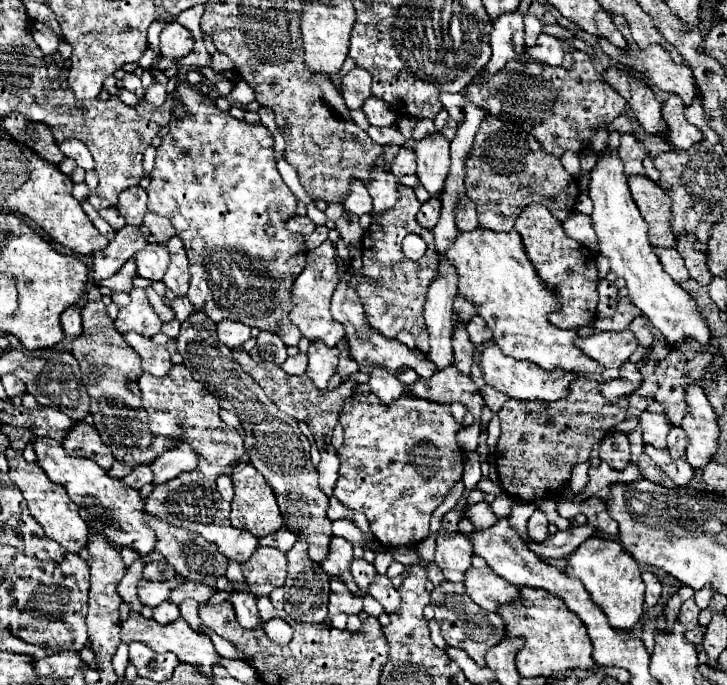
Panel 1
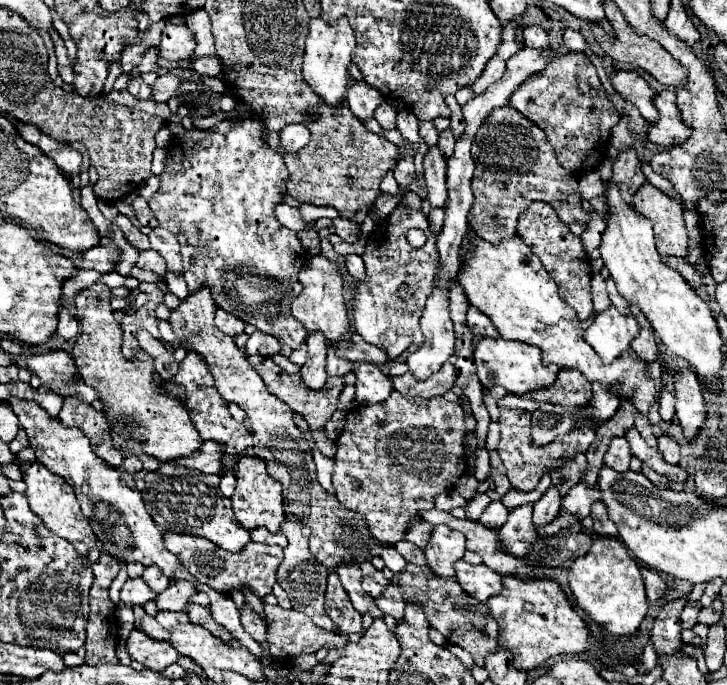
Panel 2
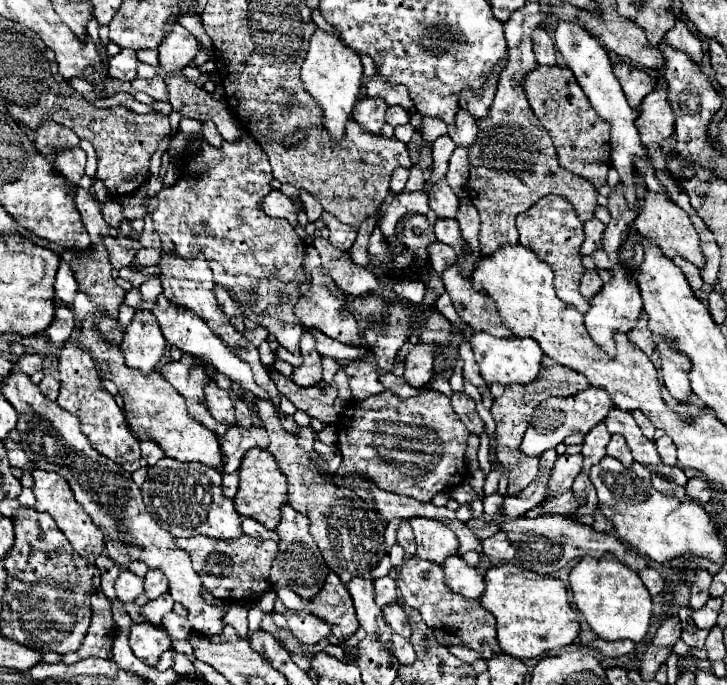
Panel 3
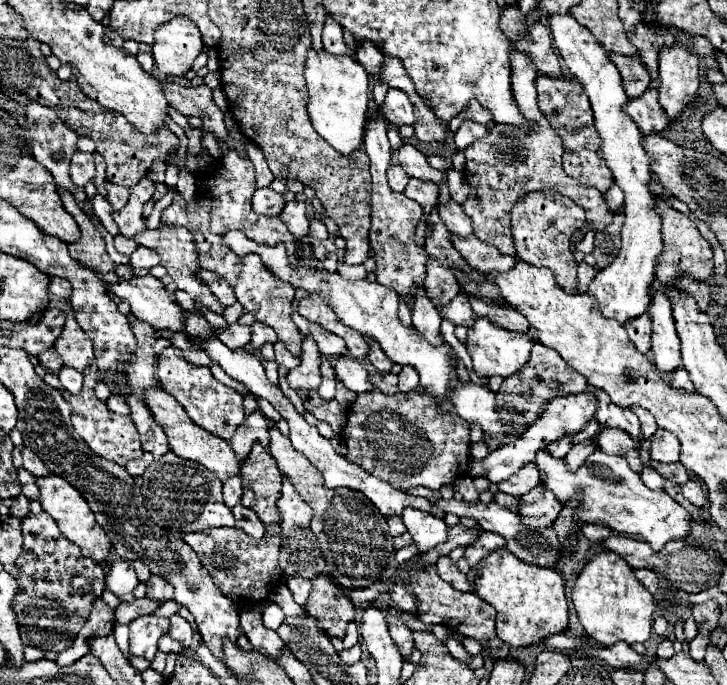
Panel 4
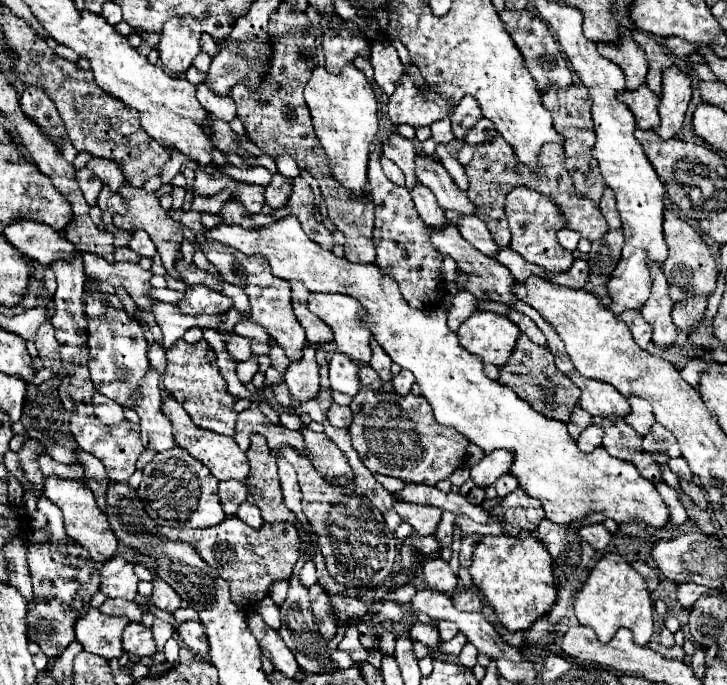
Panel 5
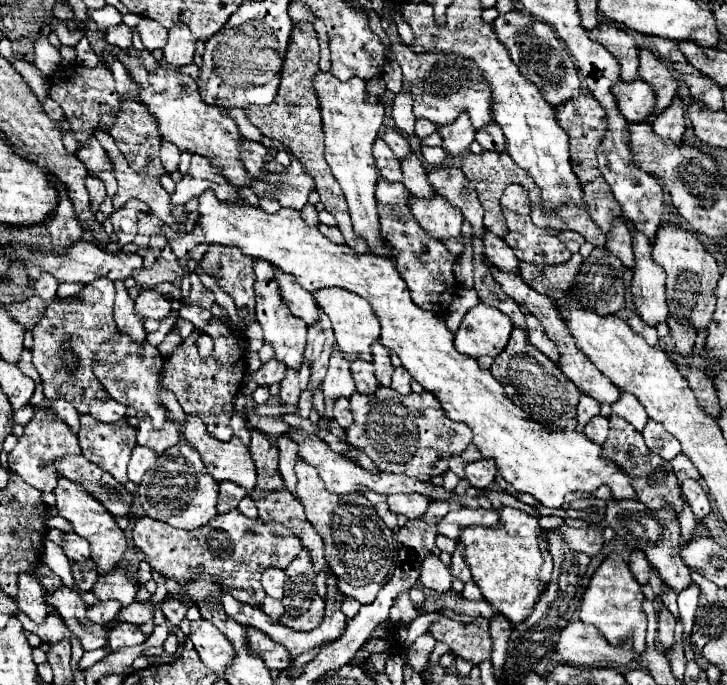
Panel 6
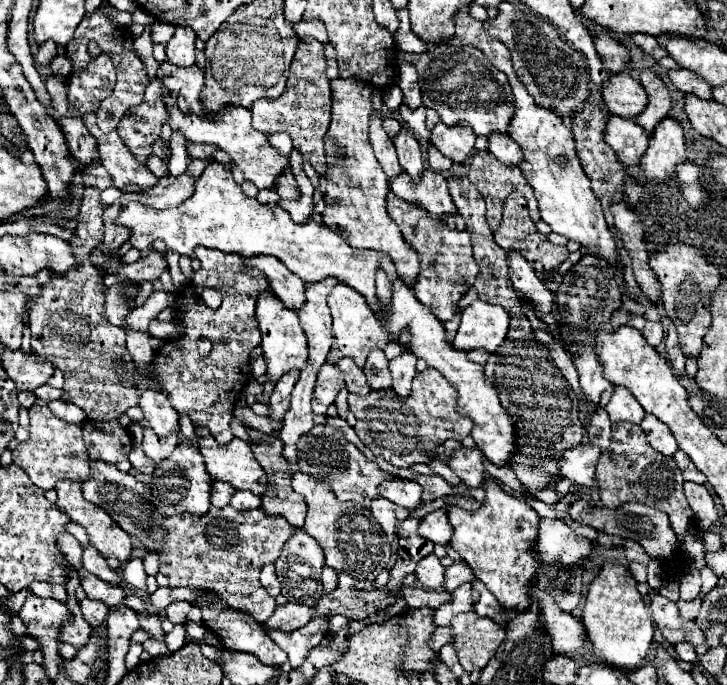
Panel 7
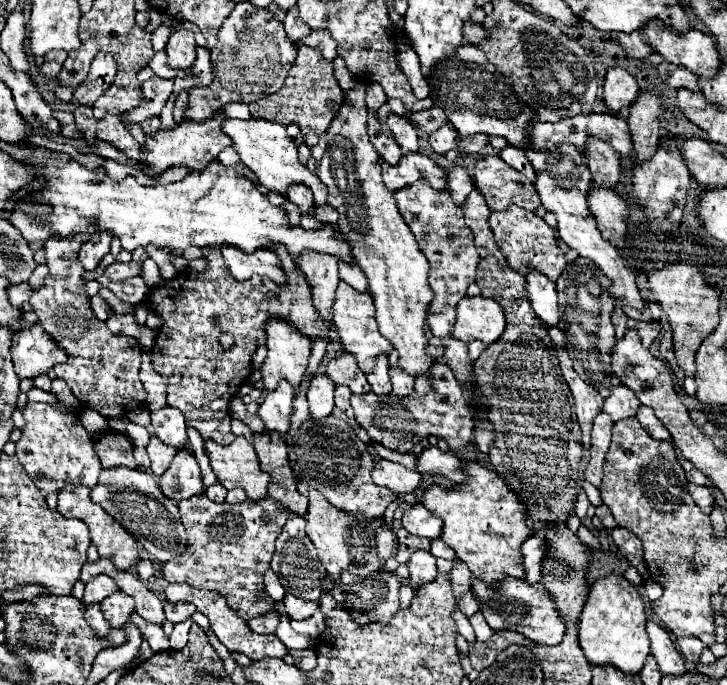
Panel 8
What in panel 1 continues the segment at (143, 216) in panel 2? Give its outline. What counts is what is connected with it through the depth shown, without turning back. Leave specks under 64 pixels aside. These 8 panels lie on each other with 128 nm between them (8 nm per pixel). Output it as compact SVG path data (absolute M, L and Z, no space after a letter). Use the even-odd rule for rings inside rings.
M146 212L146 216L144 216L144 226L150 228L150 232L154 234L156 242L160 242L160 244L166 242L170 236L176 234L174 228L172 228L172 224L170 224L166 218L162 218L162 216L154 214L154 212Z

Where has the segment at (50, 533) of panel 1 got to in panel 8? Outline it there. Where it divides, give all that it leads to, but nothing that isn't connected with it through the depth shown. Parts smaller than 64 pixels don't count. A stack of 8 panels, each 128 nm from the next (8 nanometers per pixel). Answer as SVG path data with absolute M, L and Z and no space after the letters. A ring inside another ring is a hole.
M84 486L64 488L58 494L58 512L62 516L66 516L66 518L80 518L80 520L84 520L88 524L88 528L90 528L90 538L92 538L94 546L98 548L98 554L102 558L112 560L118 570L132 570L138 564L140 550L138 550L136 540L132 538L132 534L128 530L124 530L116 520L112 520L112 516L108 516L108 512L104 512L100 508L100 504L90 500L90 490L88 488L84 488Z

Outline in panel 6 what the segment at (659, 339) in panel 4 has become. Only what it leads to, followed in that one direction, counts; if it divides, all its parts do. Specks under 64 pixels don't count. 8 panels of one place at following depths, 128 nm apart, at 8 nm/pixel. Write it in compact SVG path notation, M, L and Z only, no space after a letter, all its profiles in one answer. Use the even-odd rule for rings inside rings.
M626 222L626 226L632 230L632 246L634 246L634 278L632 278L632 296L634 304L638 308L640 318L646 324L658 324L668 318L668 306L666 306L666 290L664 290L664 270L652 260L650 256L650 240L632 228L632 224Z

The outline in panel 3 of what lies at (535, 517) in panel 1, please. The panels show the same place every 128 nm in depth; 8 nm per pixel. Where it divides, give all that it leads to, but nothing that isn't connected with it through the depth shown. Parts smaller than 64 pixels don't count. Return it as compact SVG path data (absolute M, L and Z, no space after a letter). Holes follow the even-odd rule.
M562 454L556 464L554 464L554 470L552 470L552 476L550 476L550 484L548 484L548 490L546 490L546 496L554 496L554 494L562 494L566 490L572 488L572 482L574 478L580 474L582 470L582 454Z

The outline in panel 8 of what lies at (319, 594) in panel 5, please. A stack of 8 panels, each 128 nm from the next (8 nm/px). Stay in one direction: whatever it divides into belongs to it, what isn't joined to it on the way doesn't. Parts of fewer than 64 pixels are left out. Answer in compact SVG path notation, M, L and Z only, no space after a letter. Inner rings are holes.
M272 610L272 612L266 612L264 616L248 618L248 626L258 634L274 634L278 620L280 620L280 614L276 610Z

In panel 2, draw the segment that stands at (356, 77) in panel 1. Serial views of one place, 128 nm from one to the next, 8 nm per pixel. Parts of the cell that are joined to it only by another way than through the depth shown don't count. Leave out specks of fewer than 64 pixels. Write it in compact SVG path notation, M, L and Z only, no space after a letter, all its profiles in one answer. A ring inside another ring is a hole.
M354 82L346 94L346 102L352 114L362 122L368 118L374 118L374 112L382 104L382 100L384 98L380 96L380 92L376 92L376 88L368 86L366 82Z

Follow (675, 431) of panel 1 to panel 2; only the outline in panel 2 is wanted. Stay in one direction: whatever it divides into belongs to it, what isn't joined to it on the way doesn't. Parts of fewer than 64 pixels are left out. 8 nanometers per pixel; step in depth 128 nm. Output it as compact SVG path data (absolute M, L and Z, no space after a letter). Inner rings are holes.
M660 436L658 438L658 450L660 450L660 454L664 456L664 460L668 462L668 464L678 464L678 458L680 458L680 446L678 446L678 442L674 440L674 438L670 438L670 436Z

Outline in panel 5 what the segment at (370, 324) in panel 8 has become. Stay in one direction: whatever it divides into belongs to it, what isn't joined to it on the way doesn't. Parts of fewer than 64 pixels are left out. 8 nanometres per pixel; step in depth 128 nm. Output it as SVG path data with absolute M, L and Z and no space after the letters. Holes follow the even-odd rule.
M311 293L308 308L332 328L338 352L356 362L370 362L372 330L364 328L364 322L360 320L360 312L364 310L358 300L338 293Z

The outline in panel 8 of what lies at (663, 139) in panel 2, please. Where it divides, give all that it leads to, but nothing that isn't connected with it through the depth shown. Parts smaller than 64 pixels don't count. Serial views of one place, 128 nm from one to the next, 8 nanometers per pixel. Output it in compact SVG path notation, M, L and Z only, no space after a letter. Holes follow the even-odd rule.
M610 68L604 78L604 102L618 114L638 98L638 84L624 68Z

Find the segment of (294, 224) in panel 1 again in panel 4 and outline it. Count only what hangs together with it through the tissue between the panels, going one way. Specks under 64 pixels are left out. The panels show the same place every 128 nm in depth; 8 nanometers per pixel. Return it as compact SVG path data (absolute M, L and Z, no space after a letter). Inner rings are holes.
M258 188L252 198L252 208L262 216L278 216L284 208L284 196L276 194L270 188Z

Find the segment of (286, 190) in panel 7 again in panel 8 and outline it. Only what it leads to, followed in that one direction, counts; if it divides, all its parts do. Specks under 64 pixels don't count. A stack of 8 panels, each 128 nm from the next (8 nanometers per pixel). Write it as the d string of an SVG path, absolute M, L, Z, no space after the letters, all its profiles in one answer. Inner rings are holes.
M290 186L288 194L286 194L294 204L300 206L302 214L312 214L314 212L314 198L312 198L312 190L304 188L304 186Z

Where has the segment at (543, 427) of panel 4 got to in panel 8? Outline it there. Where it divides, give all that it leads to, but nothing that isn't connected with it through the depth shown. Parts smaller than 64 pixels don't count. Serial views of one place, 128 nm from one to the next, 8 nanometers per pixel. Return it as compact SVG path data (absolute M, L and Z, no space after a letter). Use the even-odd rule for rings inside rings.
M428 446L416 456L416 470L444 476L450 482L466 480L460 468L460 458L452 452L442 452L436 446Z

